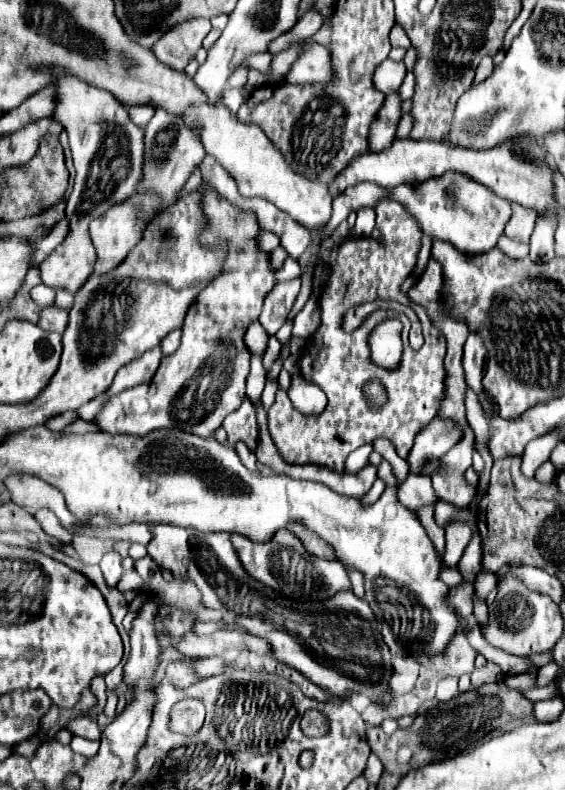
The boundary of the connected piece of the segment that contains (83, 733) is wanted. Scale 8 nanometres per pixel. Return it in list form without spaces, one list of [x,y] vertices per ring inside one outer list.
[[[78,717],[78,719],[72,719],[66,723],[66,727],[72,735],[80,735],[84,739],[100,739],[100,729],[98,729],[98,723],[96,719],[90,719],[90,717]]]

